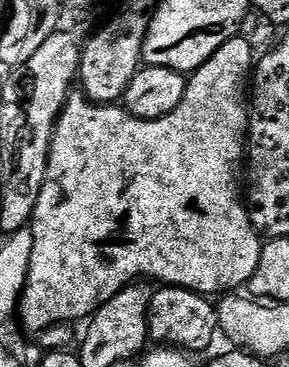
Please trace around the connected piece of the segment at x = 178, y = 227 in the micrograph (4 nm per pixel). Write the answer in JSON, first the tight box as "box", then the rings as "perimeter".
{"box":[18,35,262,335],"perimeter":[[[237,35],[222,43],[222,47],[218,47],[218,51],[214,51],[214,55],[210,55],[210,59],[206,59],[206,63],[202,63],[202,67],[198,67],[196,72],[187,78],[188,86],[182,95],[182,103],[178,103],[178,107],[174,107],[170,115],[162,115],[162,119],[147,121],[132,117],[127,109],[119,104],[98,105],[89,101],[80,91],[69,96],[62,115],[56,121],[46,167],[46,183],[42,183],[42,195],[38,195],[38,207],[34,207],[34,215],[30,222],[34,235],[34,252],[30,255],[30,271],[24,294],[20,296],[18,321],[21,321],[33,335],[39,335],[52,326],[80,320],[83,322],[91,318],[97,309],[114,299],[114,295],[121,293],[128,285],[137,284],[141,279],[159,283],[164,287],[177,285],[179,289],[192,289],[205,295],[228,295],[247,286],[254,271],[258,271],[262,244],[260,234],[250,223],[248,206],[242,196],[242,170],[246,165],[246,138],[250,116],[250,78],[253,73],[252,45],[244,35]]]}

